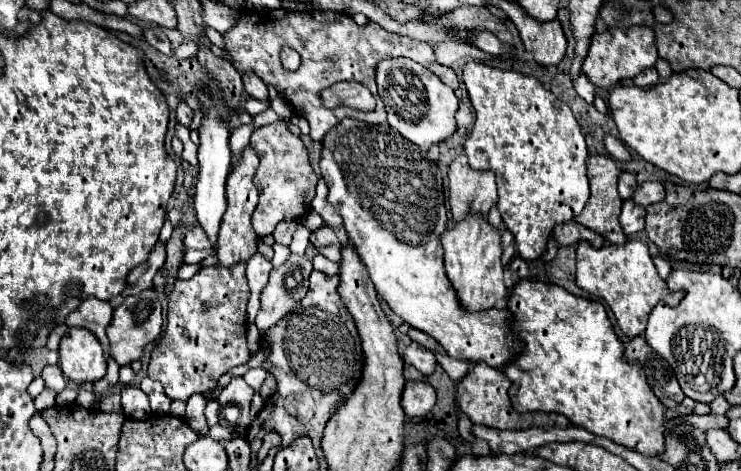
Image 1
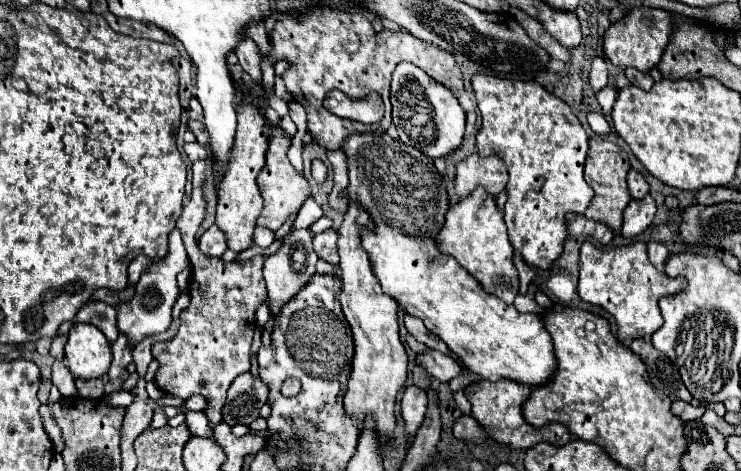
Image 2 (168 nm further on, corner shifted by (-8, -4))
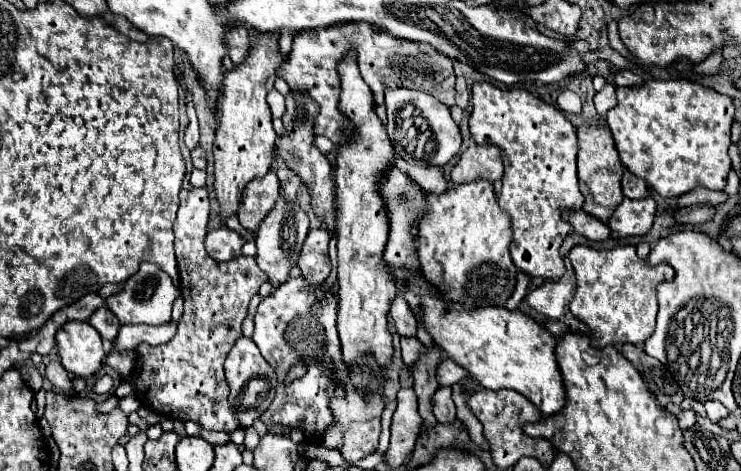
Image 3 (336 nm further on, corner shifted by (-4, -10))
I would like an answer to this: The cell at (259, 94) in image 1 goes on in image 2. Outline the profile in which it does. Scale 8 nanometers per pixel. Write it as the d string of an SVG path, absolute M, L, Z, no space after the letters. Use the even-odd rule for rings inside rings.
M243 38L243 40L239 42L235 54L237 54L237 58L239 58L241 68L243 68L255 82L259 82L259 80L261 80L261 68L259 68L261 56L259 56L257 44L255 44L251 38Z

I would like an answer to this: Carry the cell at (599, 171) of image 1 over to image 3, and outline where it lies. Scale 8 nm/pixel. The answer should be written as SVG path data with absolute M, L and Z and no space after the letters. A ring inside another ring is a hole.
M581 126L577 128L579 136L579 154L577 154L577 166L579 166L579 188L585 196L583 210L591 216L595 216L601 222L607 222L613 210L623 200L621 192L621 176L623 176L623 164L619 160L613 136L607 126Z

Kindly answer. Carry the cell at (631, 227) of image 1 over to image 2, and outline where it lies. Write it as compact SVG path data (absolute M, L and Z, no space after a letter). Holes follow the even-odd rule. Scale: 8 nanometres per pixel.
M649 194L645 198L641 198L641 200L631 200L627 204L627 208L623 210L621 234L627 236L627 238L633 238L633 236L641 234L653 222L655 210L657 210L655 200Z

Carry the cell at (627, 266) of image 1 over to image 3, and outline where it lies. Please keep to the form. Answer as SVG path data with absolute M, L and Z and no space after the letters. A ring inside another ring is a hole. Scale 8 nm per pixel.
M575 246L569 252L569 260L575 268L577 292L569 304L575 318L589 326L592 345L643 344L655 330L657 316L657 284L675 276L667 264L649 266L635 252L635 246L619 246L613 250L595 250L589 246Z

